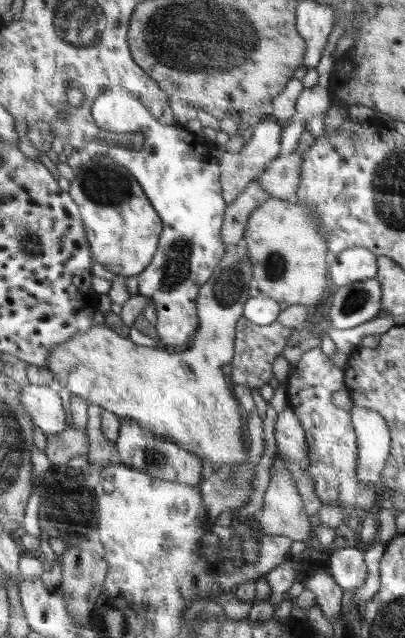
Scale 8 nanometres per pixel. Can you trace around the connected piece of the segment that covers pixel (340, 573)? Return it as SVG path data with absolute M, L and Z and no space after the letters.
M358 546L334 549L329 552L329 573L337 586L354 591L364 586L368 574L364 563L364 551Z

